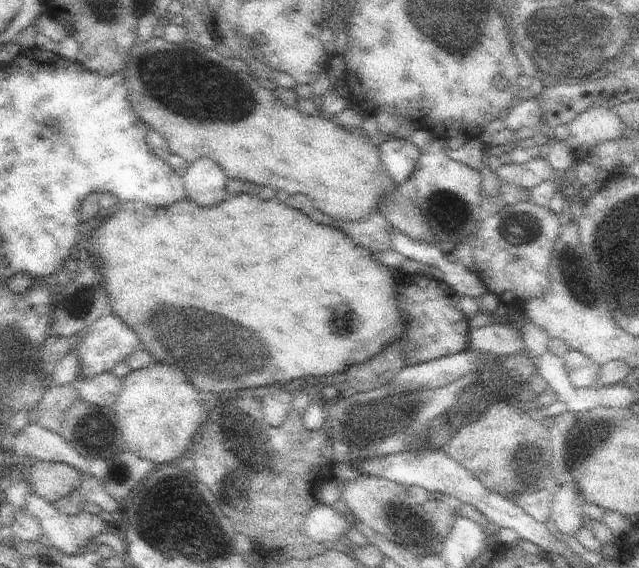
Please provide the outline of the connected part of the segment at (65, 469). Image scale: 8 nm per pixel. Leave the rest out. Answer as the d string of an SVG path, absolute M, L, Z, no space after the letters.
M35 461L27 469L27 477L31 483L31 491L49 501L51 505L77 491L81 483L81 473L65 463Z

